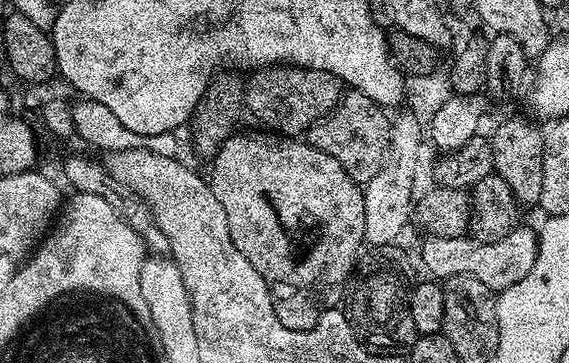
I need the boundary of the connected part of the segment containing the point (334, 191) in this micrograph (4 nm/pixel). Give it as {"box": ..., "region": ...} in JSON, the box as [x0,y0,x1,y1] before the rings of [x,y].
{"box":[207,135,365,331],"region":[[[237,135],[236,138],[228,144],[224,144],[220,151],[211,159],[213,170],[207,173],[209,186],[213,188],[215,199],[219,199],[219,204],[223,206],[223,211],[227,215],[227,227],[231,231],[231,243],[235,243],[237,250],[259,271],[259,275],[269,285],[269,294],[273,297],[273,310],[283,323],[283,327],[296,329],[298,331],[308,331],[314,326],[314,317],[322,308],[328,306],[334,308],[338,304],[337,300],[344,298],[347,293],[347,286],[350,284],[349,272],[353,269],[353,264],[357,261],[357,252],[360,251],[361,245],[365,241],[365,195],[362,186],[339,167],[327,151],[319,151],[314,145],[309,144],[305,139],[277,139],[281,141],[263,141],[259,137],[244,137]]]}

